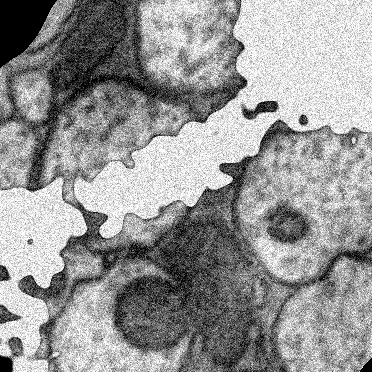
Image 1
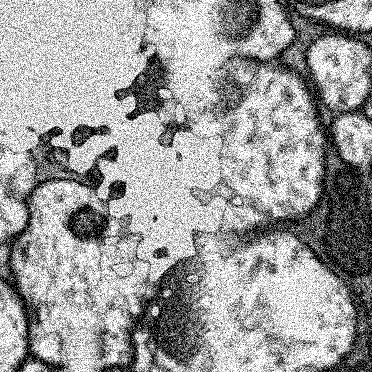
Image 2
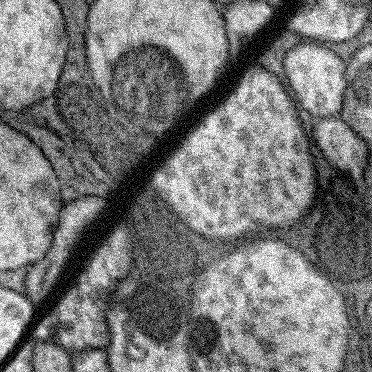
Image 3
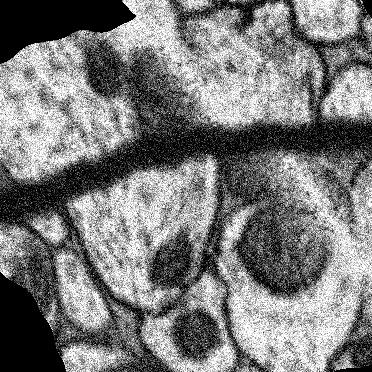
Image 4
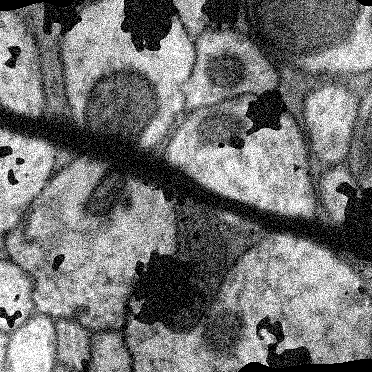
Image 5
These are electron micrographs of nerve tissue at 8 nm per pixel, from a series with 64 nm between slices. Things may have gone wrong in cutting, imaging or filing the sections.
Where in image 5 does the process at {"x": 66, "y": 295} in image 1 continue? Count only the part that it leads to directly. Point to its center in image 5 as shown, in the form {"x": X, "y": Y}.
{"x": 226, "y": 71}

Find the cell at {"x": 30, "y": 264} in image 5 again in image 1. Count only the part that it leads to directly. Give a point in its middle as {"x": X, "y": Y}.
{"x": 305, "y": 195}

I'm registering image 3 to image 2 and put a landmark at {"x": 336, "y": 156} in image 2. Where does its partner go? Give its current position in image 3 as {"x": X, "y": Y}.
{"x": 324, "y": 159}

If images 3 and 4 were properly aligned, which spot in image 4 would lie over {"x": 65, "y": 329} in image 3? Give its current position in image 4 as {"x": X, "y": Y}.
{"x": 237, "y": 25}

